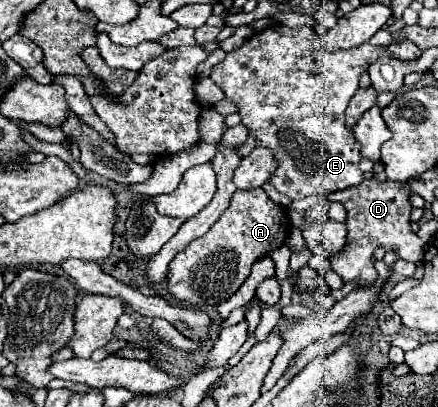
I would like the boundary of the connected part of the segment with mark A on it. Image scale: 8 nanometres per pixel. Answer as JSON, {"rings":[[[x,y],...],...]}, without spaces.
{"rings":[[[263,188],[237,190],[211,230],[171,260],[167,274],[169,292],[179,302],[203,306],[211,316],[217,316],[217,306],[239,290],[251,274],[253,262],[287,244],[291,230],[293,226],[291,220],[285,218],[285,208],[271,202]]]}

